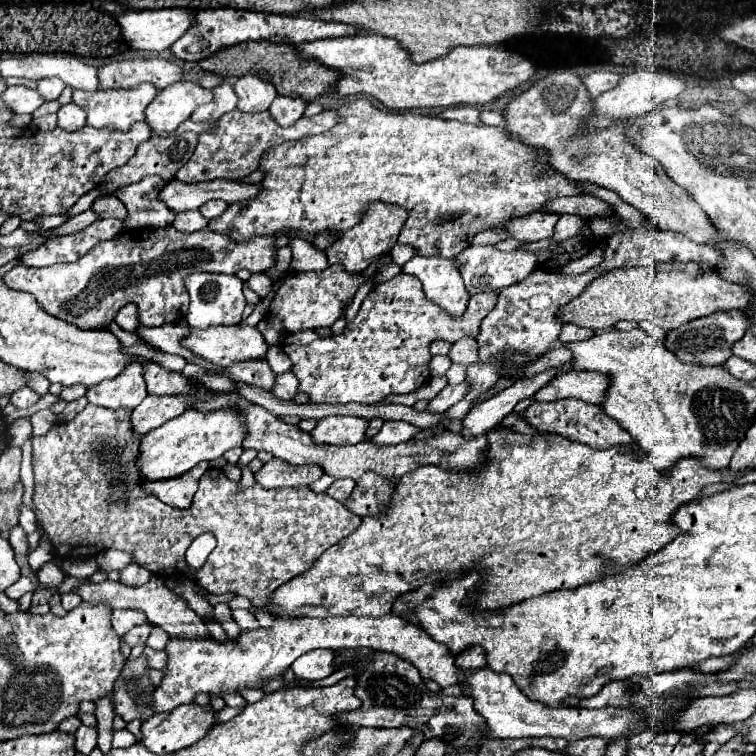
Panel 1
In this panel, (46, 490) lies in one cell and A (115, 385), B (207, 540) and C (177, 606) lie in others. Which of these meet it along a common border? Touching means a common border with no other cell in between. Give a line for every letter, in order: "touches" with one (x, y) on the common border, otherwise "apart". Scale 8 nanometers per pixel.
A: touches (108, 408)
B: touches (207, 556)
C: touches (159, 575)

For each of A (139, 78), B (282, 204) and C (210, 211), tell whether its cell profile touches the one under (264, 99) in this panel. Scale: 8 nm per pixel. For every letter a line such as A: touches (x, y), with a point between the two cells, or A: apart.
A: apart
B: apart
C: apart

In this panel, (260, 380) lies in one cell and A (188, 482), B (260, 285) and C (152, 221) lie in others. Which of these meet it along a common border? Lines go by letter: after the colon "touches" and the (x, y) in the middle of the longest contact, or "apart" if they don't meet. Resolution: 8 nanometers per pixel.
A: apart
B: apart
C: apart

